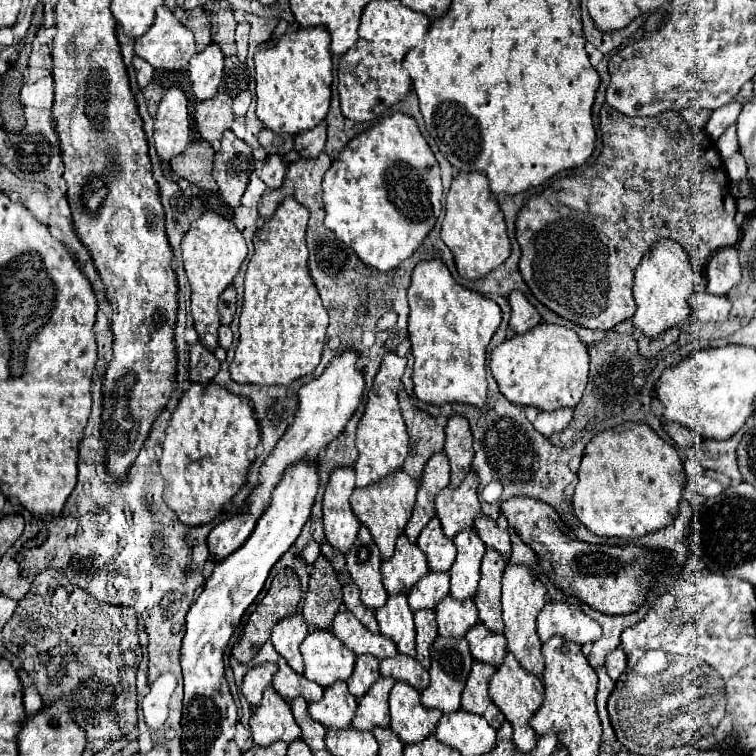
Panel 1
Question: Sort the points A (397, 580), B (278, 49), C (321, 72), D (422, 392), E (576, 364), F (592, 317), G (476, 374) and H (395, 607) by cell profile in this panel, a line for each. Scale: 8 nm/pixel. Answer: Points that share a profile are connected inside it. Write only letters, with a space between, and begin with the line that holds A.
A
B C
D G
E
F
H

